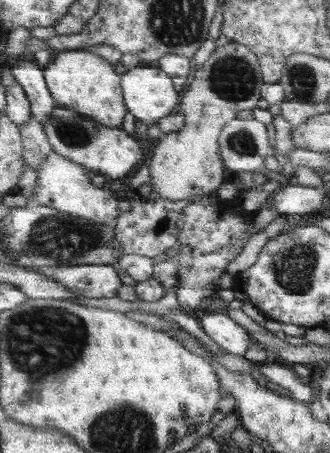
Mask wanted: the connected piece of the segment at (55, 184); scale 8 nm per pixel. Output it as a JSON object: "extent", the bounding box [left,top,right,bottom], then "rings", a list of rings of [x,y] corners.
{"extent":[34,151,122,227],"rings":[[[54,151],[39,170],[40,185],[38,191],[34,193],[35,201],[40,205],[50,206],[62,213],[76,216],[80,220],[86,220],[90,224],[102,227],[108,224],[116,226],[117,219],[122,215],[120,199],[116,198],[109,189],[96,186],[90,177],[90,172],[88,167]]]}

